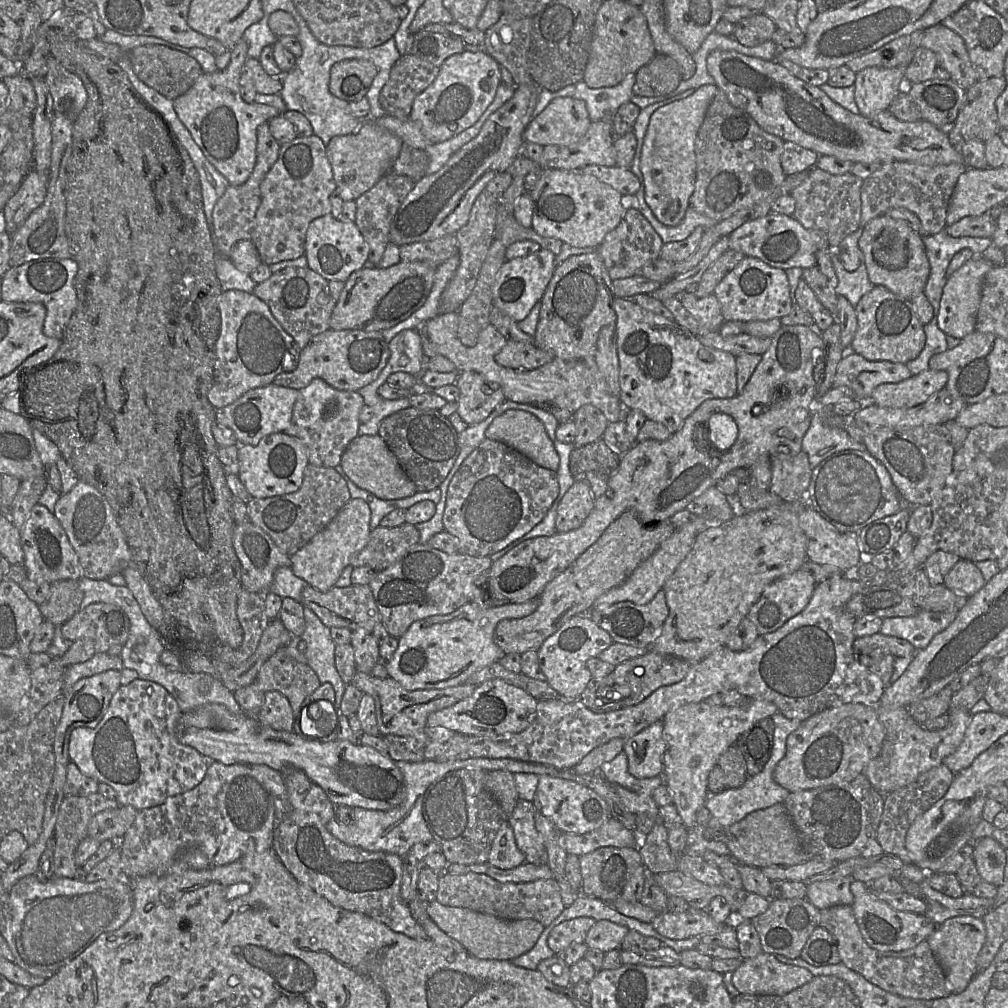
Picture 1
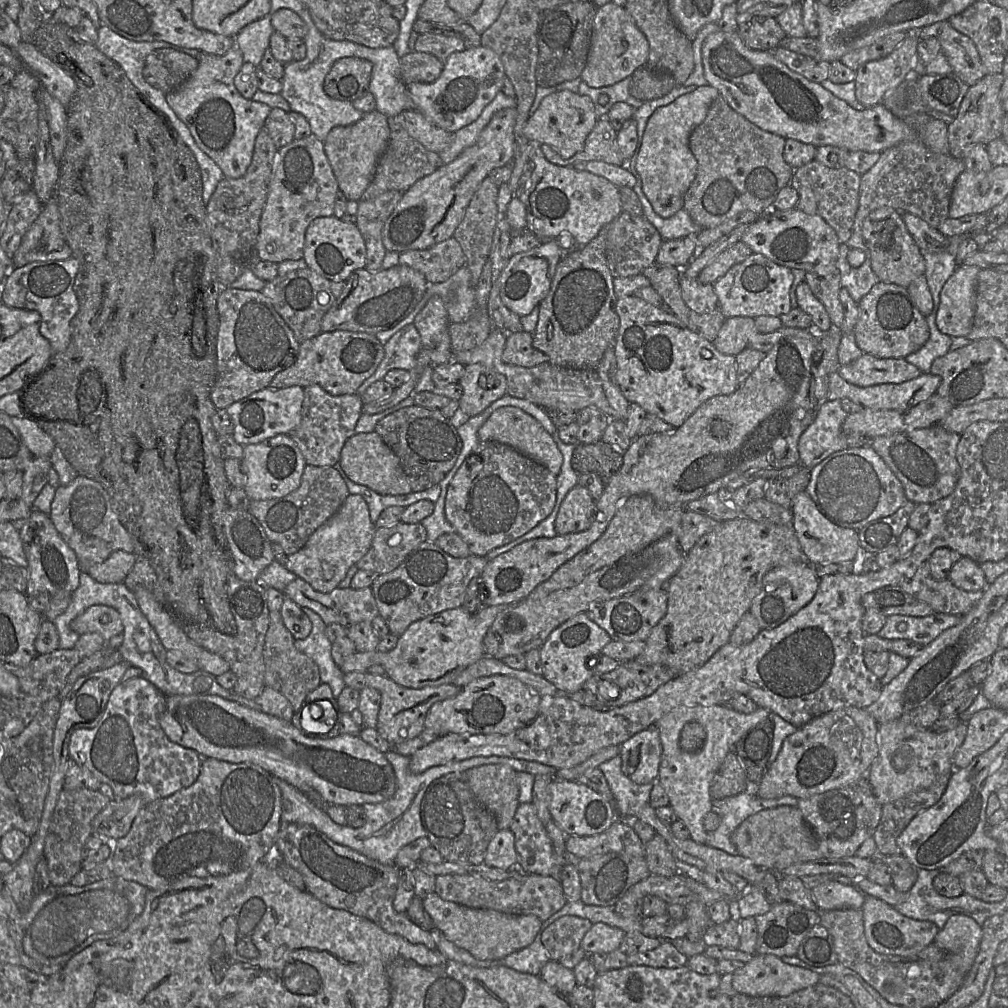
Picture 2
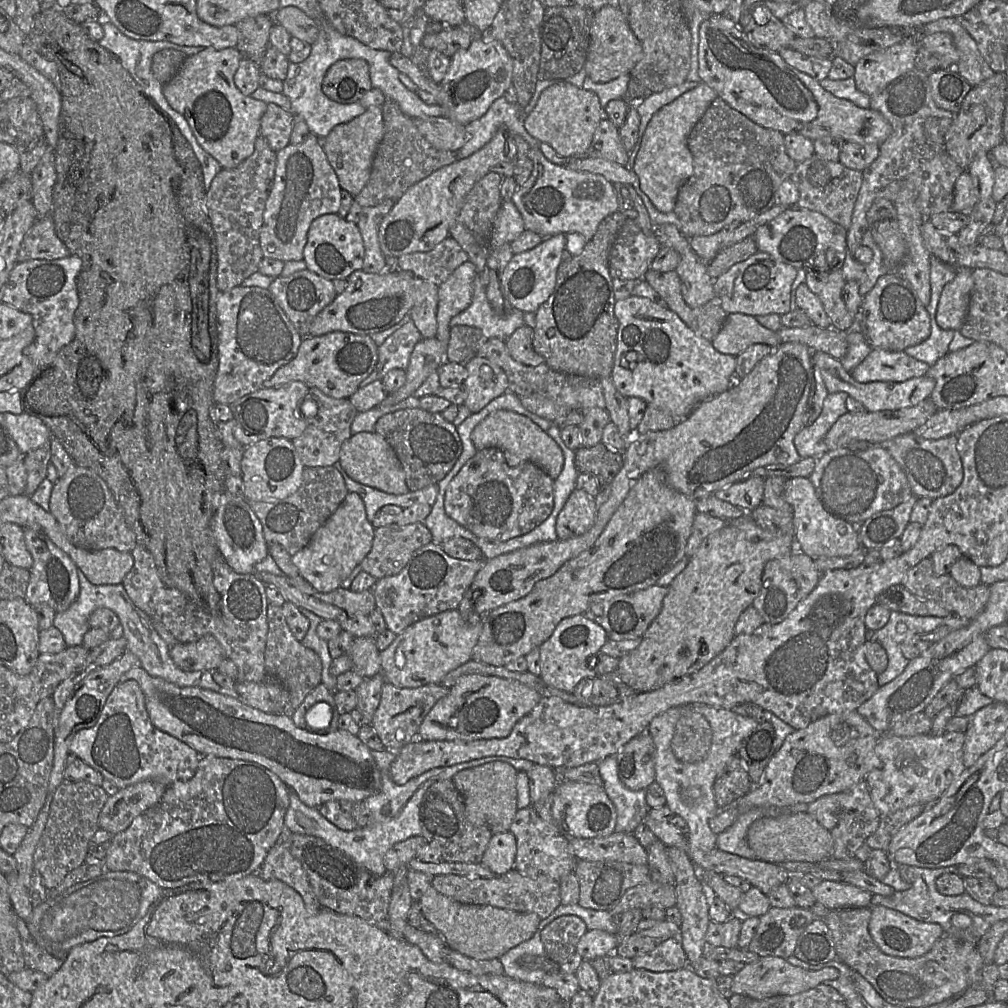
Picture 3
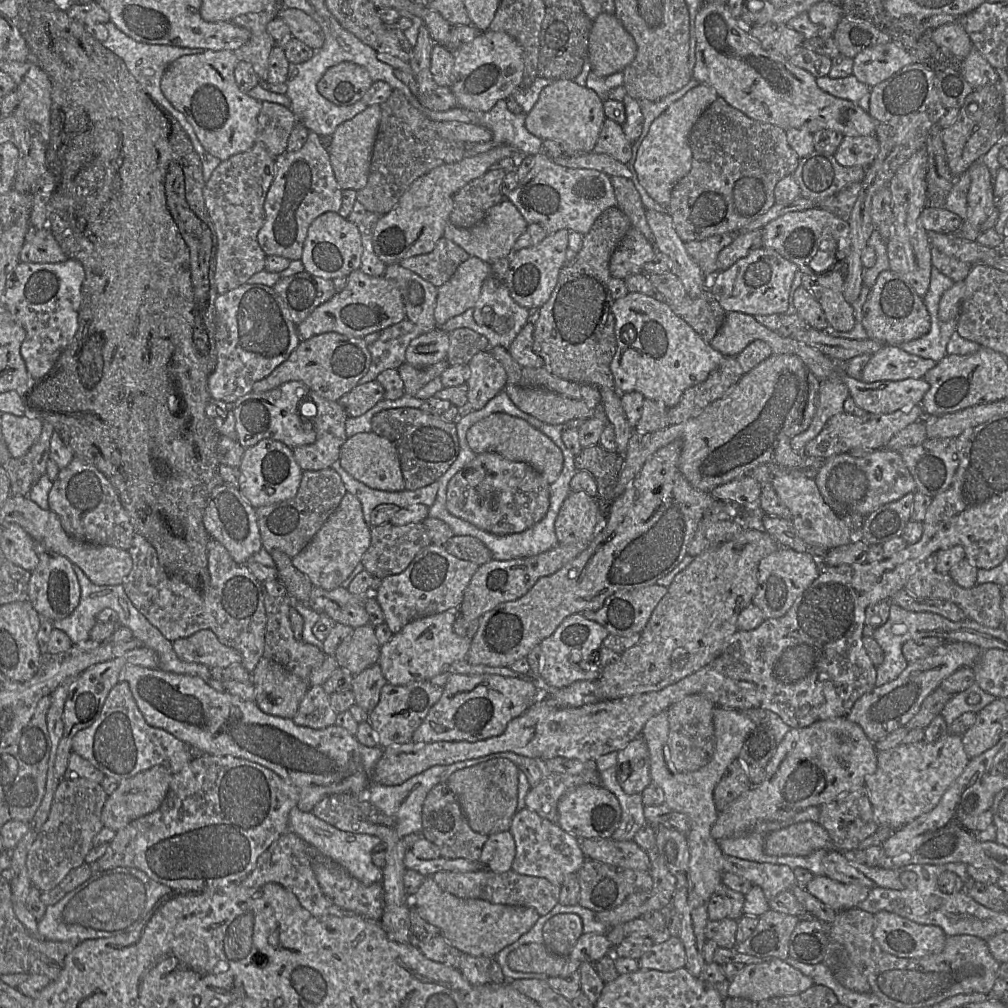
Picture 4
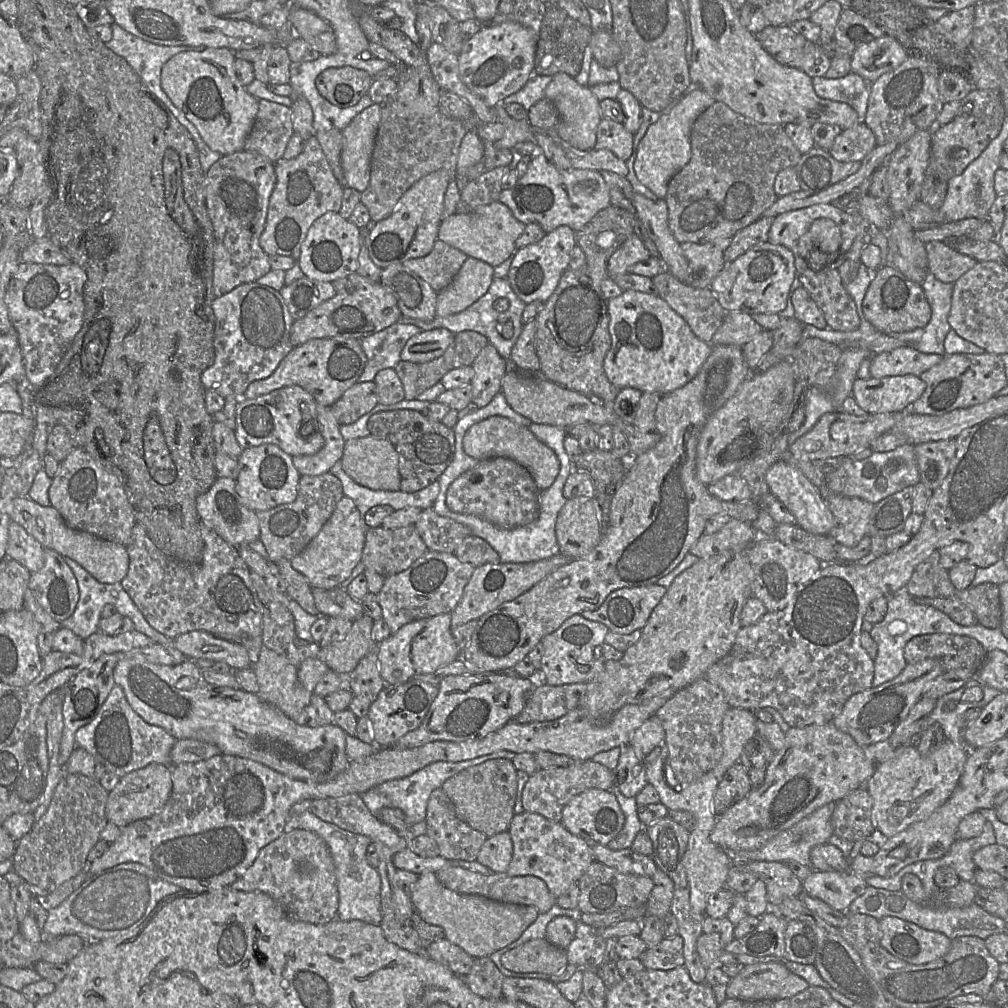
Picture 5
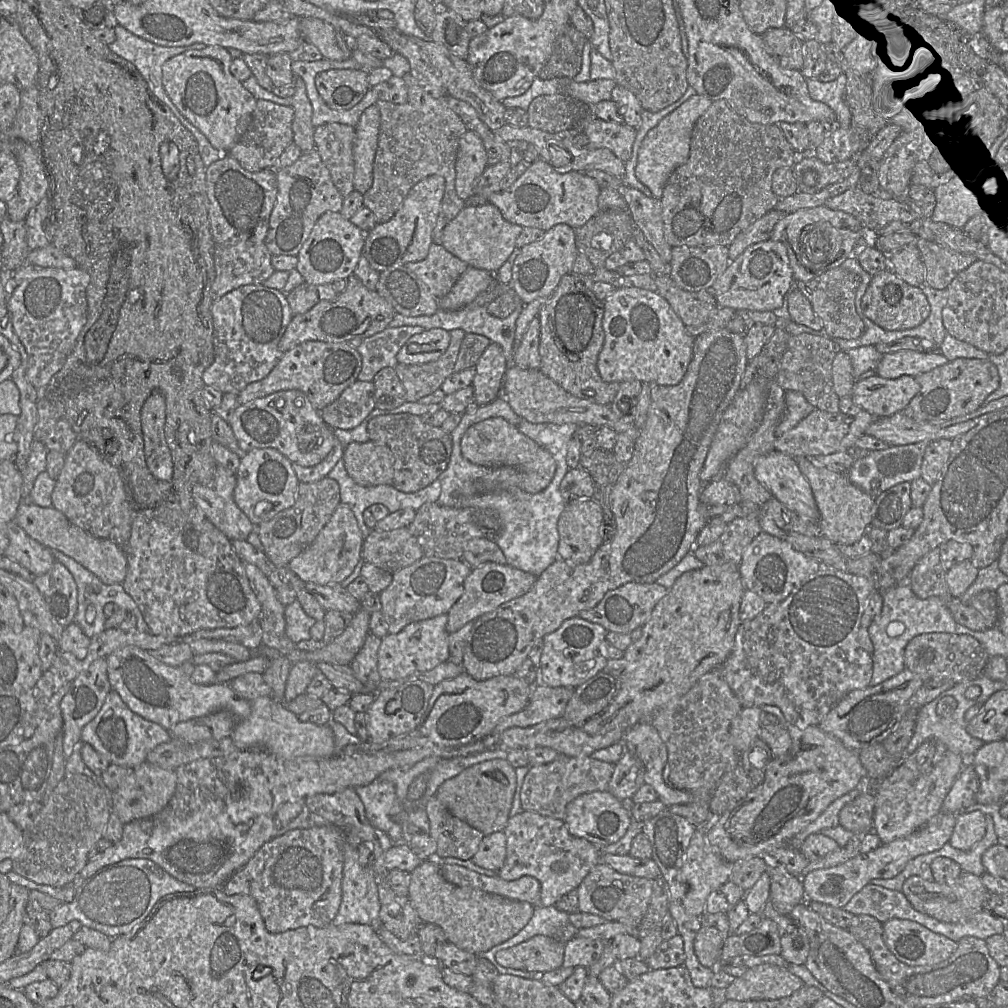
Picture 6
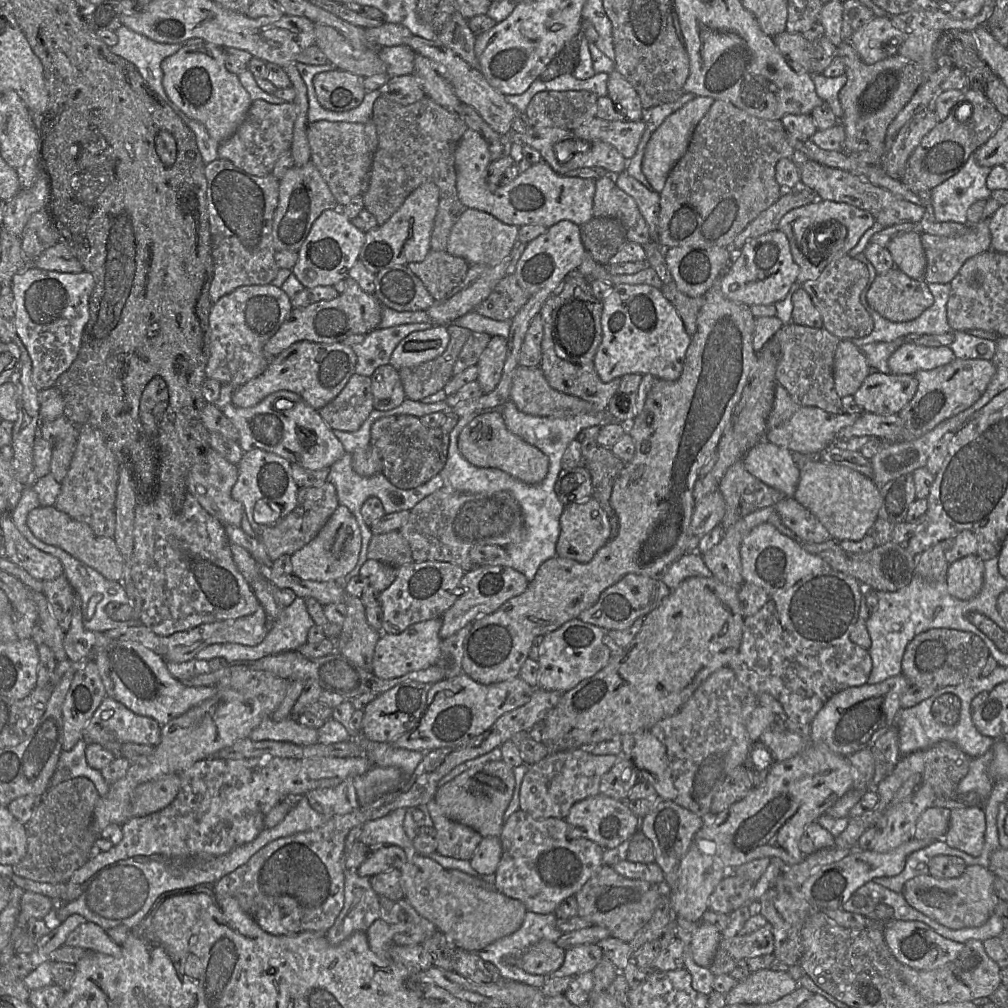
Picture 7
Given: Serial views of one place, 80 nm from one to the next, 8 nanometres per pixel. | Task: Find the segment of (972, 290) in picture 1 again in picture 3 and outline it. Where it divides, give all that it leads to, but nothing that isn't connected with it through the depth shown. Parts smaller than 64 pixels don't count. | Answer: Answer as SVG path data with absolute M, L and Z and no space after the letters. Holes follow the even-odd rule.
M958 269L953 281L944 286L936 312L936 322L940 328L959 331L963 326L973 288L972 271Z

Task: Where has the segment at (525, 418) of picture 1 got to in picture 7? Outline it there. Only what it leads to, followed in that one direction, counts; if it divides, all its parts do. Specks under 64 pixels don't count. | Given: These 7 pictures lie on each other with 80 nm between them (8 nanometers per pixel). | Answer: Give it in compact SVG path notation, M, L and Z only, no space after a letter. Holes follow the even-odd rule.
M490 410L476 415L462 429L458 437L458 449L462 456L474 466L500 469L527 484L543 481L549 469L548 456L510 432L500 410Z

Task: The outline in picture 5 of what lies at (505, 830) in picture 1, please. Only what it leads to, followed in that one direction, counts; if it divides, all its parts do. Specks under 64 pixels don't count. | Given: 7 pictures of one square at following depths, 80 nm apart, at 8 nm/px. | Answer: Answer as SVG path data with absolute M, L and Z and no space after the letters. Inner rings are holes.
M507 831L488 837L477 855L476 861L494 873L505 873L513 854L513 844Z

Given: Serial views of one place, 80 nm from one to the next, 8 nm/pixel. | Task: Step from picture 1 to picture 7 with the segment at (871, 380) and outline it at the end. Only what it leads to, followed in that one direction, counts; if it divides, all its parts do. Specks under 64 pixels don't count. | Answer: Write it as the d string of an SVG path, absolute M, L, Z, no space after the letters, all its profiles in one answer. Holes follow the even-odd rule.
M903 343L888 359L891 374L914 375L918 371L932 370L956 359L949 346L926 347Z

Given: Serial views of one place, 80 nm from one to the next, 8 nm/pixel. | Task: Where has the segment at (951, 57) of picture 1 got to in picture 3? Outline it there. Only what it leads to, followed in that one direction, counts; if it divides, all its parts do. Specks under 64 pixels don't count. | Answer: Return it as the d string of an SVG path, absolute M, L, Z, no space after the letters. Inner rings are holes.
M946 17L924 26L924 34L949 33L959 53L956 68L958 73L972 86L991 78L995 72L982 57L975 40L957 21L957 17Z

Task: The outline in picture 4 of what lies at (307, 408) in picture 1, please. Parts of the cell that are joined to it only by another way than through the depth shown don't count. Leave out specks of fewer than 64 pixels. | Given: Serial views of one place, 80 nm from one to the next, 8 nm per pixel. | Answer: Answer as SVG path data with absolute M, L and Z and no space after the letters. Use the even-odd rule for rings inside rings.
M310 390L317 405L317 414L312 420L316 433L314 443L293 448L293 455L303 471L330 468L339 459L340 448L347 440L345 423L348 415L337 402L323 398Z

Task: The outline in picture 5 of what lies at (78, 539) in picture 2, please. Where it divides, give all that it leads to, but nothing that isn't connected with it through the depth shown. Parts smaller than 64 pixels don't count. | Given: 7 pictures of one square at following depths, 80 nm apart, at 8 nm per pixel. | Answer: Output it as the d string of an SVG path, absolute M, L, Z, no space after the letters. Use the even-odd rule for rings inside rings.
M74 447L60 463L49 488L49 499L70 528L123 546L129 543L136 520L127 491L118 475L108 471L82 448Z

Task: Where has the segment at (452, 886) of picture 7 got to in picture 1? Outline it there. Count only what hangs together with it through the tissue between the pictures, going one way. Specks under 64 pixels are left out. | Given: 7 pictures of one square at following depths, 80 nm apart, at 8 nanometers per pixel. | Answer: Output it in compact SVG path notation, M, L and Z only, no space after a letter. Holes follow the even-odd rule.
M435 899L429 902L427 910L429 917L442 931L479 959L513 960L532 949L545 928L534 919L501 919L467 908L445 906Z

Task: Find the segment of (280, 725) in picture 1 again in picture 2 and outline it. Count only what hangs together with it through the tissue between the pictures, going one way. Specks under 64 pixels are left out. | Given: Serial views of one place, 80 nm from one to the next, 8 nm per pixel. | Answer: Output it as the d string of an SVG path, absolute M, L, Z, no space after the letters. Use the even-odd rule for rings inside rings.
M264 686L261 693L252 699L240 696L235 692L231 693L230 698L232 701L241 705L276 716L286 721L291 721L295 713L289 700L282 693L269 686Z

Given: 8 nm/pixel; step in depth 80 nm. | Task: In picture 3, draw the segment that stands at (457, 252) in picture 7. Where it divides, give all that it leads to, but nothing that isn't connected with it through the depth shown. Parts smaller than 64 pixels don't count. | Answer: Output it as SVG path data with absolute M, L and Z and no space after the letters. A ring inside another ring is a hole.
M503 201L494 220L490 237L490 252L499 246L511 243L526 230L523 217L512 201Z

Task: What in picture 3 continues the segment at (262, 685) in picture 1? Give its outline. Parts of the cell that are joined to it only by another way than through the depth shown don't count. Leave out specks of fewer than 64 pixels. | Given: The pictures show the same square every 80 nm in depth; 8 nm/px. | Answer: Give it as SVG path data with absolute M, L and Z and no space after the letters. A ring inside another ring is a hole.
M268 604L268 633L265 648L265 669L270 678L281 682L290 693L291 710L296 710L305 697L322 680L322 662L319 655L299 642L291 632L282 607Z

